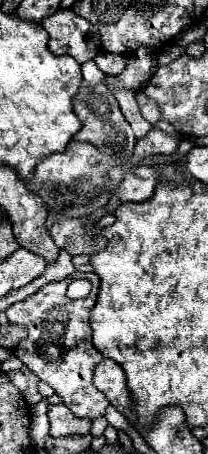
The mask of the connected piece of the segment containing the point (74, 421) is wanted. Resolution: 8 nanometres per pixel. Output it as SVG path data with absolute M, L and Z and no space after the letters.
M50 405L48 407L50 419L50 435L52 437L66 437L66 435L86 435L90 433L90 419L78 419L70 413L66 405Z

